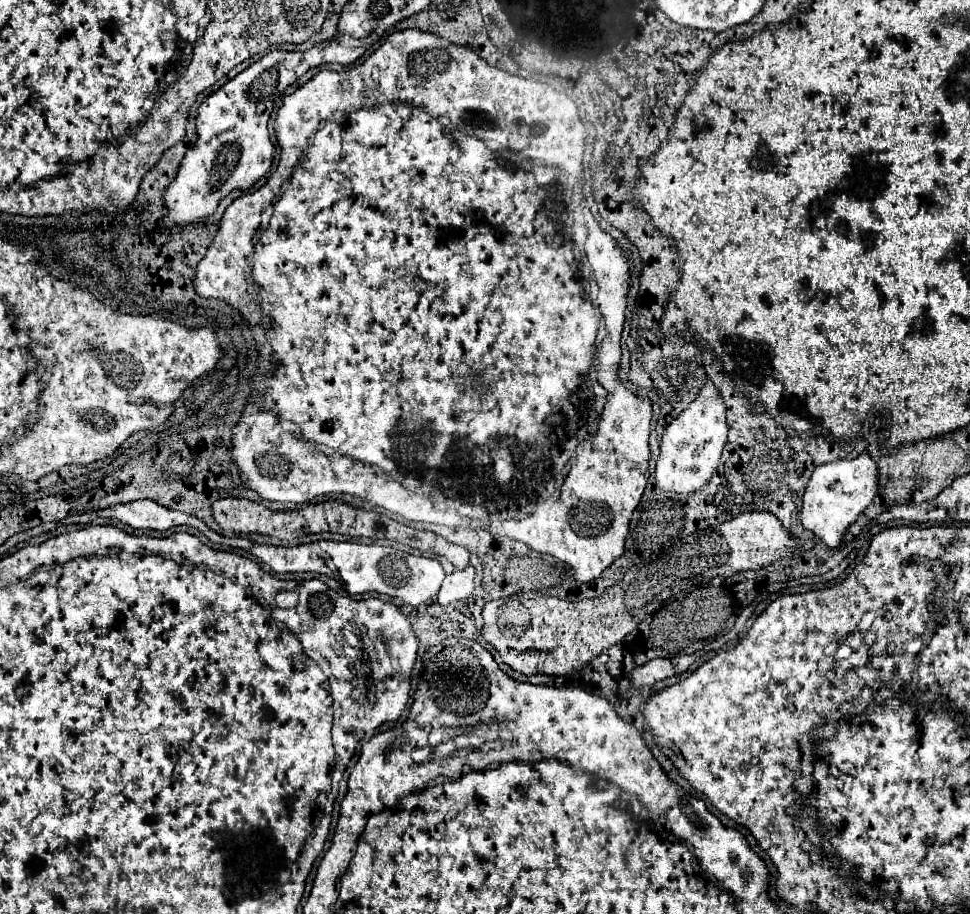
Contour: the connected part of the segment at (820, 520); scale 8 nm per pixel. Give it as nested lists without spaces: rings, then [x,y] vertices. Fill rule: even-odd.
[[[862,453],[852,461],[834,461],[816,467],[802,497],[800,521],[804,529],[812,531],[828,549],[838,547],[840,537],[848,529],[848,525],[852,525],[876,497],[876,483],[878,469],[868,453]]]

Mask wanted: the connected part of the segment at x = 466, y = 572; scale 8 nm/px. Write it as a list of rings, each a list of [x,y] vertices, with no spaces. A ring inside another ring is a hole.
[[[468,565],[466,569],[458,569],[450,575],[446,575],[440,591],[438,591],[438,603],[450,605],[454,601],[470,597],[474,591],[474,567]]]

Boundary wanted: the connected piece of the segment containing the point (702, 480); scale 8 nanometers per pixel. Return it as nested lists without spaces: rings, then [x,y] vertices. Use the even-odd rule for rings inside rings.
[[[712,383],[700,391],[698,399],[690,403],[664,431],[660,441],[660,455],[656,461],[656,483],[664,491],[674,491],[678,495],[688,495],[698,491],[712,479],[712,473],[718,467],[722,449],[726,445],[726,407],[718,389]]]

